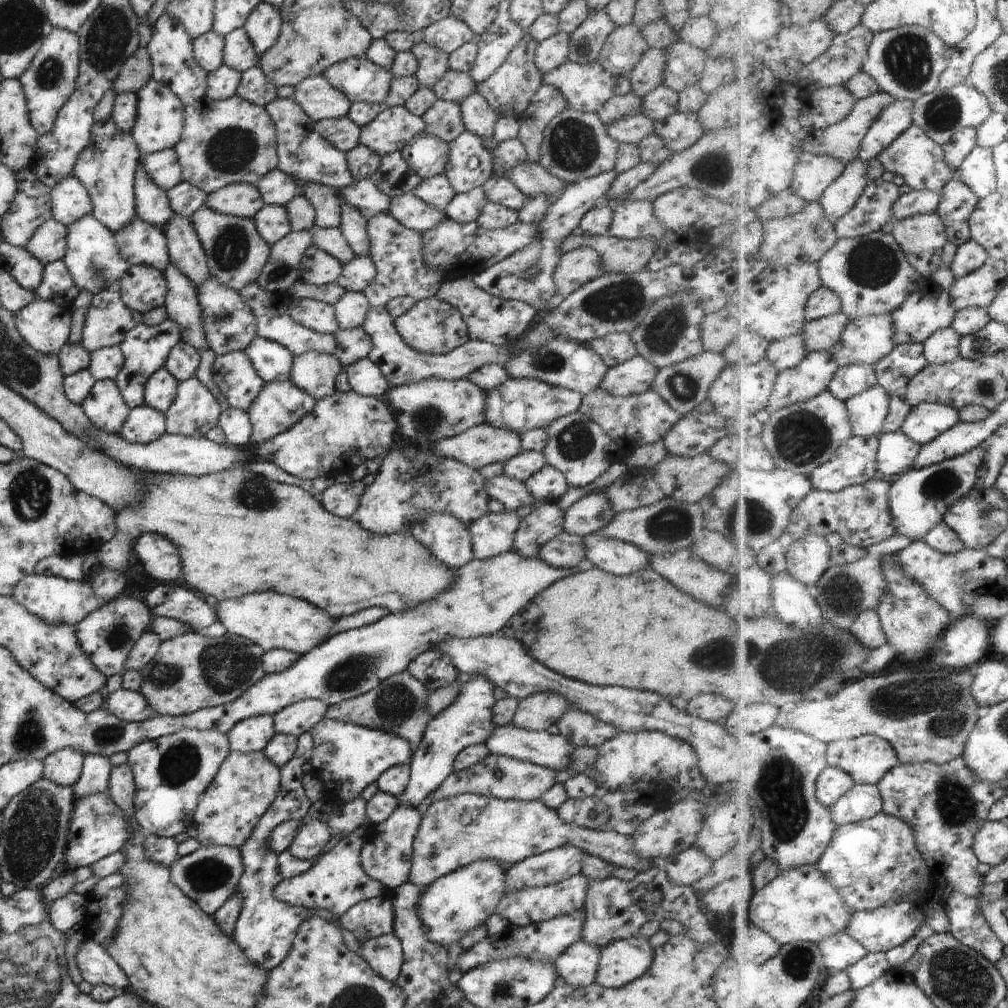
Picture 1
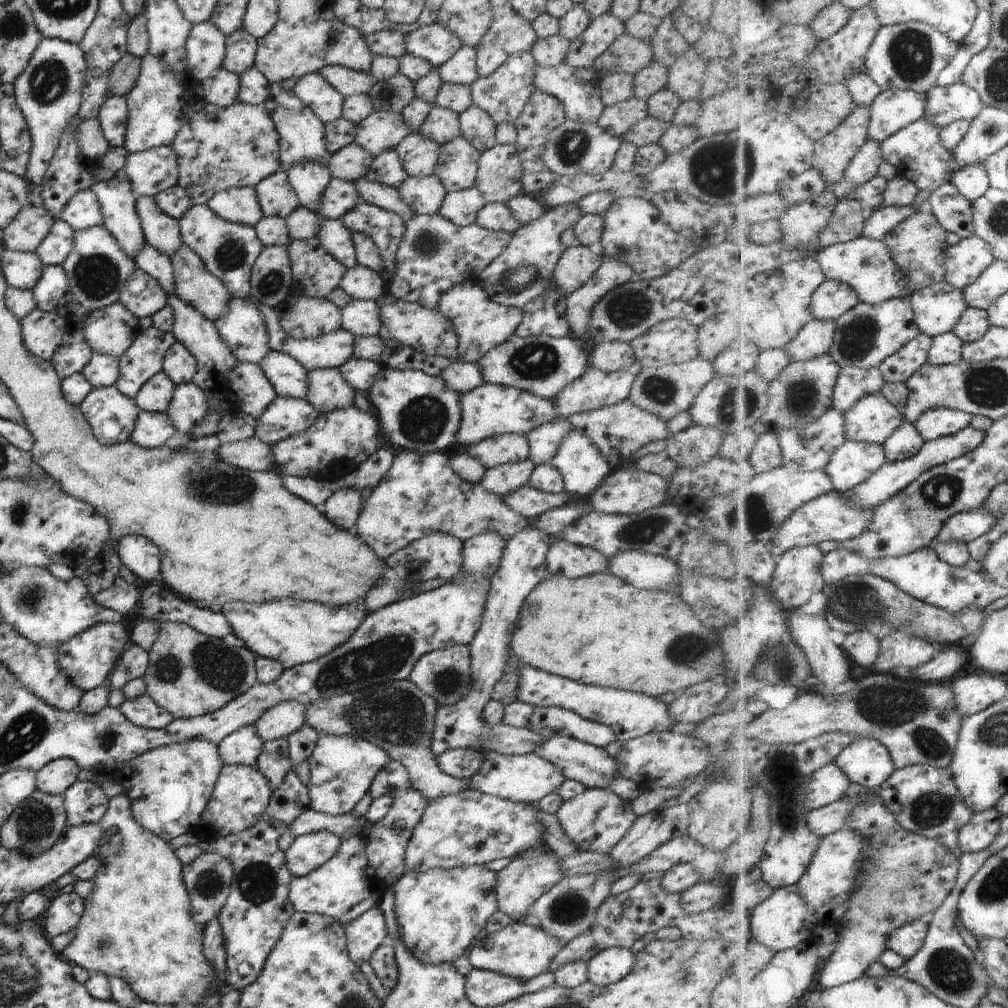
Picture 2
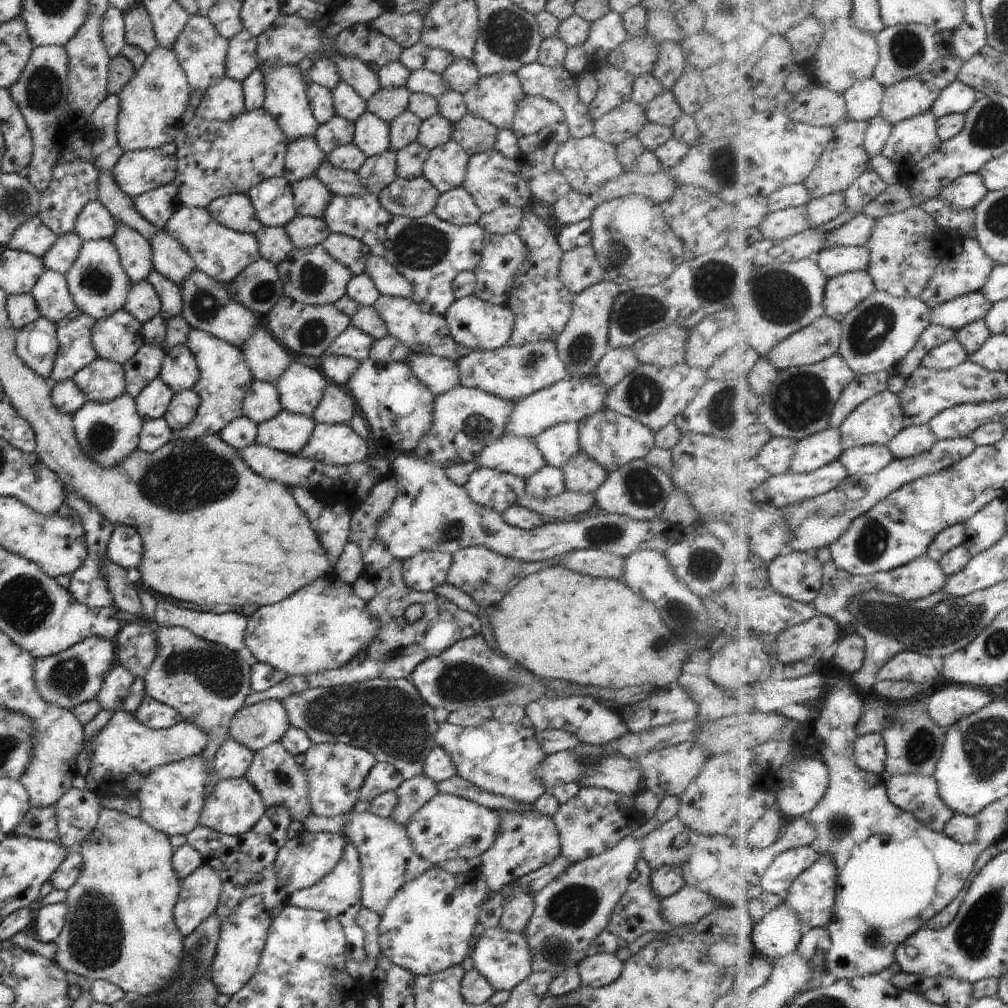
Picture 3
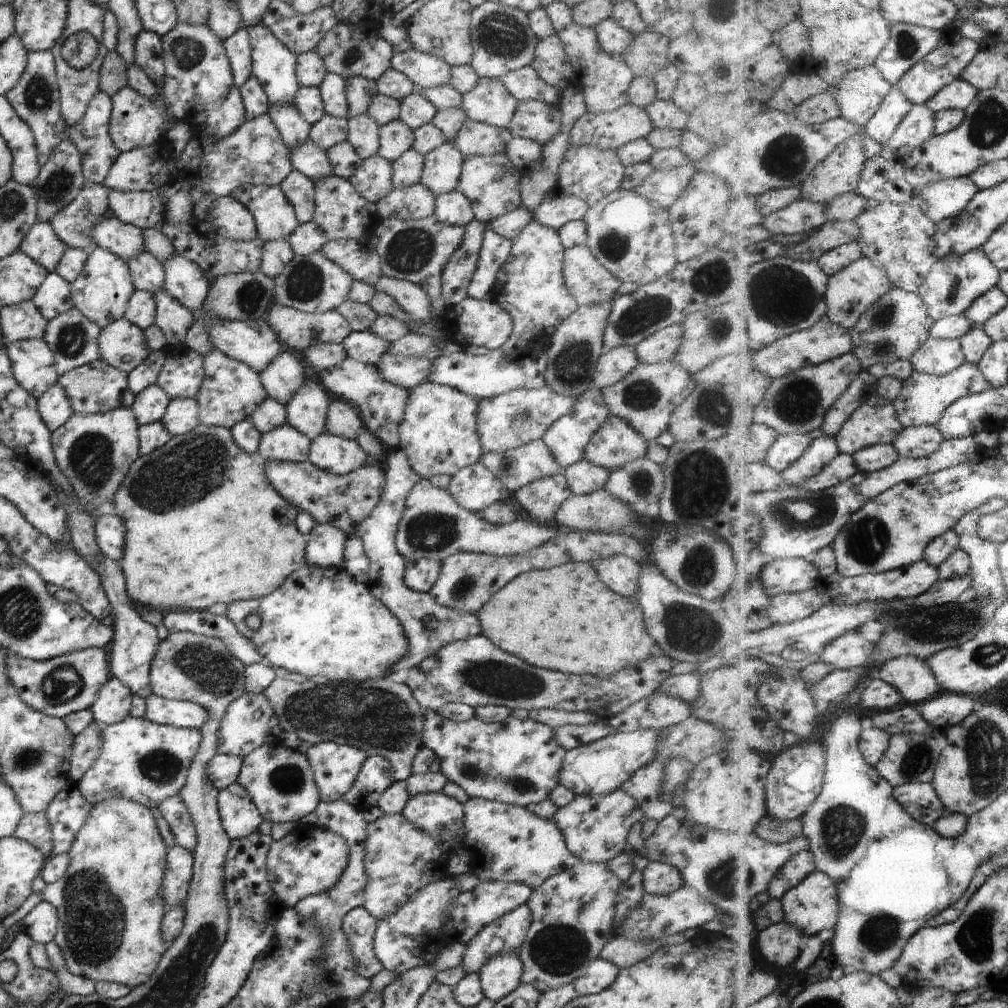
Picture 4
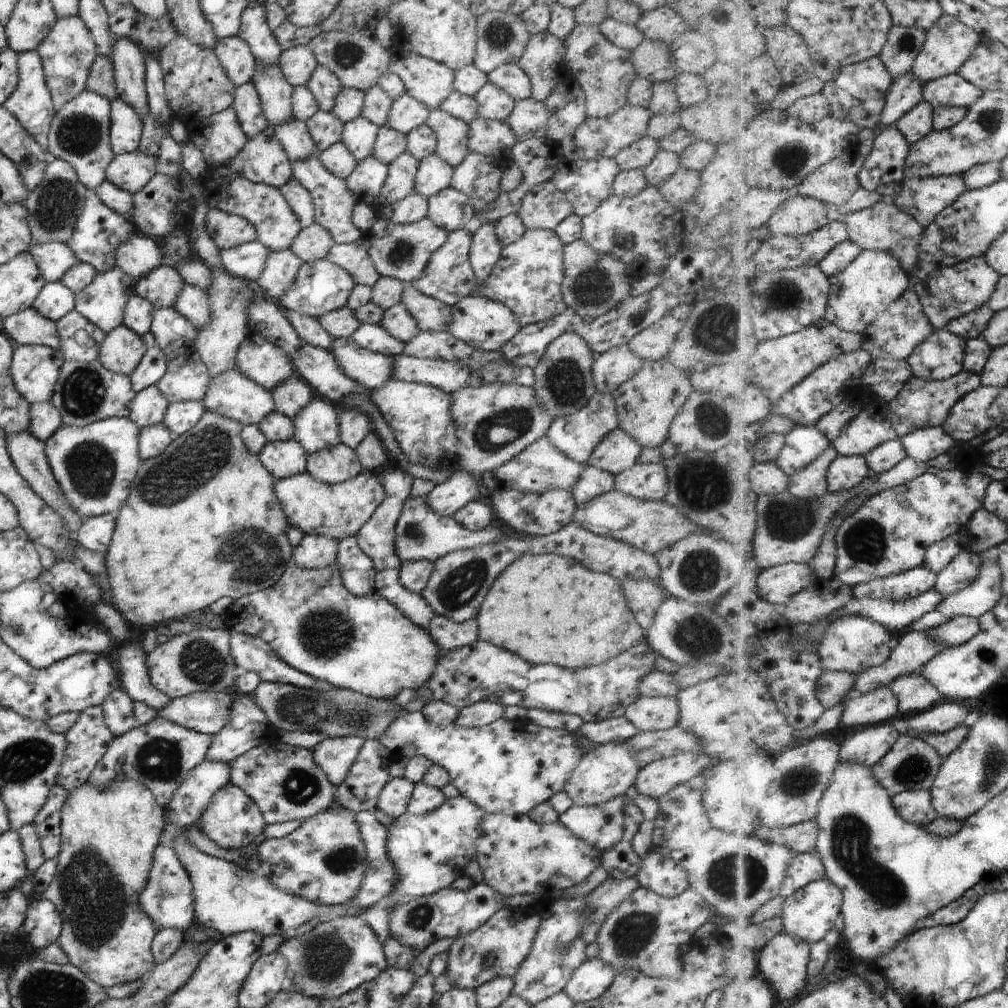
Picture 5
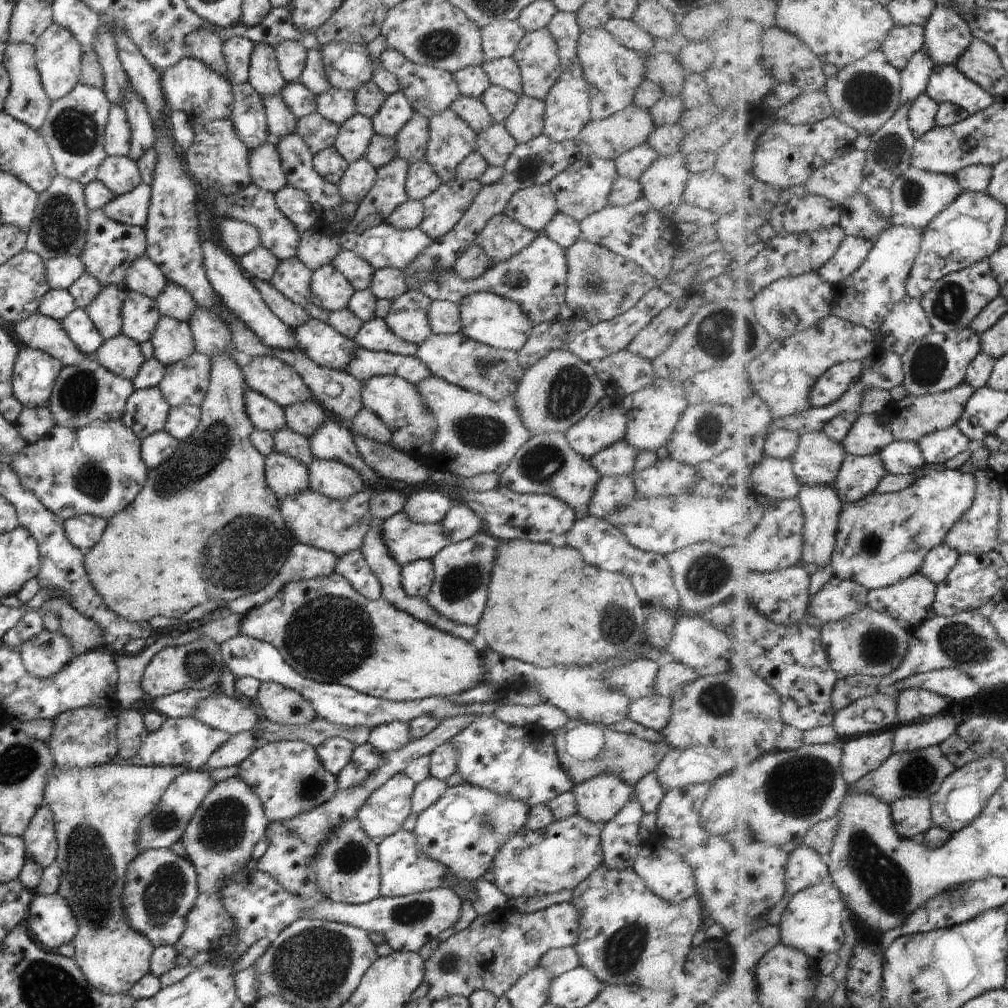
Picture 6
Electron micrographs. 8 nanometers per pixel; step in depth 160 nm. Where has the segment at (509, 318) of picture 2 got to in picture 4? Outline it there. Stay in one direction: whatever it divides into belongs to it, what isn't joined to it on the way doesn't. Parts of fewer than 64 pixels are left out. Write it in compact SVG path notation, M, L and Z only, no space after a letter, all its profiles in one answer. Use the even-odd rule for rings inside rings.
M467 297L458 305L448 307L440 318L442 328L450 339L465 348L477 345L492 350L502 349L513 332L511 317L496 301L478 301Z

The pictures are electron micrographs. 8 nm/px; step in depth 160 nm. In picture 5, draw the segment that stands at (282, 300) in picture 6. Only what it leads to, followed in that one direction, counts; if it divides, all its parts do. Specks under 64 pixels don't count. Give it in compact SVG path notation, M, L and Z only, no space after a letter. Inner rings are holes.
M282 307L280 309L298 337L302 338L302 342L306 342L318 350L330 351L332 344L334 344L334 338L324 331L324 328L316 322L314 317L298 314L294 310L286 310Z

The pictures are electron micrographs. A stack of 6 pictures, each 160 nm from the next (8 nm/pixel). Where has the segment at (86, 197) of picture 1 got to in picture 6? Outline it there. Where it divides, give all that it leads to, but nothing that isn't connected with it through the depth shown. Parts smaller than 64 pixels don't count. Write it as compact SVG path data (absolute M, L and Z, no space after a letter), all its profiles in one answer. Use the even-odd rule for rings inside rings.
M146 254L130 262L130 268L124 276L125 286L149 298L158 298L158 294L166 288L166 278L160 268Z

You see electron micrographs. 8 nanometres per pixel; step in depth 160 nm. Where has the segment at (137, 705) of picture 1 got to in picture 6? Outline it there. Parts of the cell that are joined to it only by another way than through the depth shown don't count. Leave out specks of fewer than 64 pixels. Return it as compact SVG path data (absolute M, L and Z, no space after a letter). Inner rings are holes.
M220 689L214 696L202 700L190 718L230 735L252 730L259 722L245 698L239 695L228 698Z

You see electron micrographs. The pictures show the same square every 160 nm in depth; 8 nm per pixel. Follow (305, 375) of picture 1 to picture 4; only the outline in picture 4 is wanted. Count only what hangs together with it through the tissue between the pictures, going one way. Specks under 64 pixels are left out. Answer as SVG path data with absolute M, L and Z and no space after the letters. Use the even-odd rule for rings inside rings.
M333 397L326 412L326 431L329 434L354 440L363 432L359 412L343 399Z

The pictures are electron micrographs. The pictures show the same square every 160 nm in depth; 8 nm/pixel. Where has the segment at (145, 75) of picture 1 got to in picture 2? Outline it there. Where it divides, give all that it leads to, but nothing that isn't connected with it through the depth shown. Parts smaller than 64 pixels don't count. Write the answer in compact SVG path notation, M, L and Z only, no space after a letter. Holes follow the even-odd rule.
M126 53L108 72L108 90L111 95L128 94L136 84L142 59Z

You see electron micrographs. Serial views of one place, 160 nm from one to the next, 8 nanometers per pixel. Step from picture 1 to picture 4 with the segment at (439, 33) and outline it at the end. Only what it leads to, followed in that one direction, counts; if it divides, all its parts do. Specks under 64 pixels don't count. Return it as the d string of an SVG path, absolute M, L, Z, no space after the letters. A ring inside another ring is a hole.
M415 49L395 53L391 61L391 68L410 78L416 91L450 83L451 67L444 60Z

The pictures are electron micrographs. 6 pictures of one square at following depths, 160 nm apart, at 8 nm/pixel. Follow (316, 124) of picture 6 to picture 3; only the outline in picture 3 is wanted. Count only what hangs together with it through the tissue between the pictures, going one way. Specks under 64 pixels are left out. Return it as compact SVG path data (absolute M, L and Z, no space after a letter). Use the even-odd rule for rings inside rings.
M334 116L330 122L318 126L313 140L326 155L332 153L338 146L353 143L354 122Z

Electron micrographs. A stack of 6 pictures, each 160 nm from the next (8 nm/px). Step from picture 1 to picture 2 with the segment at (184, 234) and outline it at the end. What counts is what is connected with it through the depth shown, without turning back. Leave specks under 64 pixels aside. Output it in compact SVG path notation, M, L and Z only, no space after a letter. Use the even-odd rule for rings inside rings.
M183 244L171 256L171 263L175 278L175 295L178 298L187 302L191 307L195 307L203 317L210 319L213 323L227 312L231 301L230 293L222 282L204 266L202 259L190 247Z

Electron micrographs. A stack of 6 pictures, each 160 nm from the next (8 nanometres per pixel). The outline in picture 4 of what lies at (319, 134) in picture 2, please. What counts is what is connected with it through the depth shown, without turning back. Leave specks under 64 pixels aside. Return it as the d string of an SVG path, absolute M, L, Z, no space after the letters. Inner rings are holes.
M263 24L245 26L244 28L248 32L250 40L251 75L260 82L262 89L268 96L269 104L272 106L282 106L282 104L294 106L296 94L301 88L298 76L296 76L297 55L292 50L288 50Z

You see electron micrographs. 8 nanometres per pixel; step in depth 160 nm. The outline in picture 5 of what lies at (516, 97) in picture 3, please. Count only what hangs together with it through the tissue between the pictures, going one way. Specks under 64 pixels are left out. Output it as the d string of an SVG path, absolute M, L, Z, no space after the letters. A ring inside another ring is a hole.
M491 83L482 86L473 98L478 104L476 108L478 117L504 123L508 122L516 104L516 101L510 98L504 90Z

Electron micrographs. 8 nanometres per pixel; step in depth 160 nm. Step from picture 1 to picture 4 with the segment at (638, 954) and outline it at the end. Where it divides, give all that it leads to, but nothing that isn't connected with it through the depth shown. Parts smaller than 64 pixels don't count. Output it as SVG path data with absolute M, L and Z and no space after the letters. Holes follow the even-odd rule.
M597 957L588 964L586 974L573 984L579 996L596 995L607 990L618 978L619 969L608 960Z

